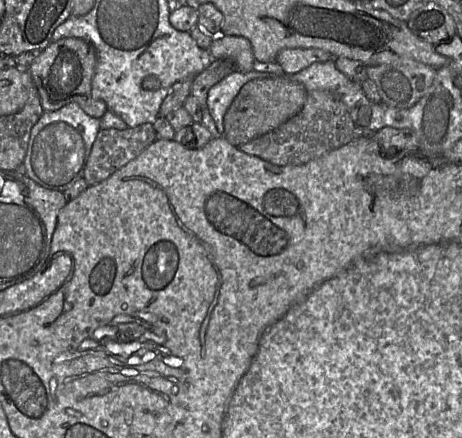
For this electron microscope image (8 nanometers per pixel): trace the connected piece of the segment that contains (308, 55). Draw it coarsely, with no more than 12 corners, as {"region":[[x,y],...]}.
{"region":[[285,48],[275,62],[291,76],[332,58],[317,48]]}

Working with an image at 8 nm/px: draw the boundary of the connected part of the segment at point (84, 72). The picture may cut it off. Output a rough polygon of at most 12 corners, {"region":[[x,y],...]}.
{"region":[[63,38],[28,70],[44,111],[77,103],[100,120],[91,94],[95,48]]}

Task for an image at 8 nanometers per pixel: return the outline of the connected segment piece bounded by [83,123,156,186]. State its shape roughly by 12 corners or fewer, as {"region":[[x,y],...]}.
{"region":[[151,123],[101,129],[83,179],[96,185],[156,140]]}

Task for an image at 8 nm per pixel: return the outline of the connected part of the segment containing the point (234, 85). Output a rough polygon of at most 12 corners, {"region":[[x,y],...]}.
{"region":[[234,71],[212,86],[207,107],[219,134],[224,115],[248,82],[272,73]]}

